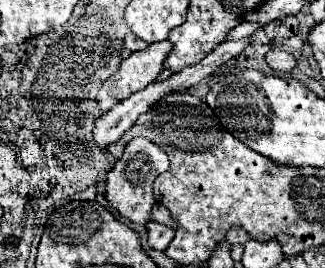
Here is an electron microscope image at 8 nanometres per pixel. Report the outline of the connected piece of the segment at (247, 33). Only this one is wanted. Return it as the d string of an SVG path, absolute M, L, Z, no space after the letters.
M241 23L235 27L235 31L229 35L229 39L243 39L243 37L251 37L255 31L263 29L261 23Z

